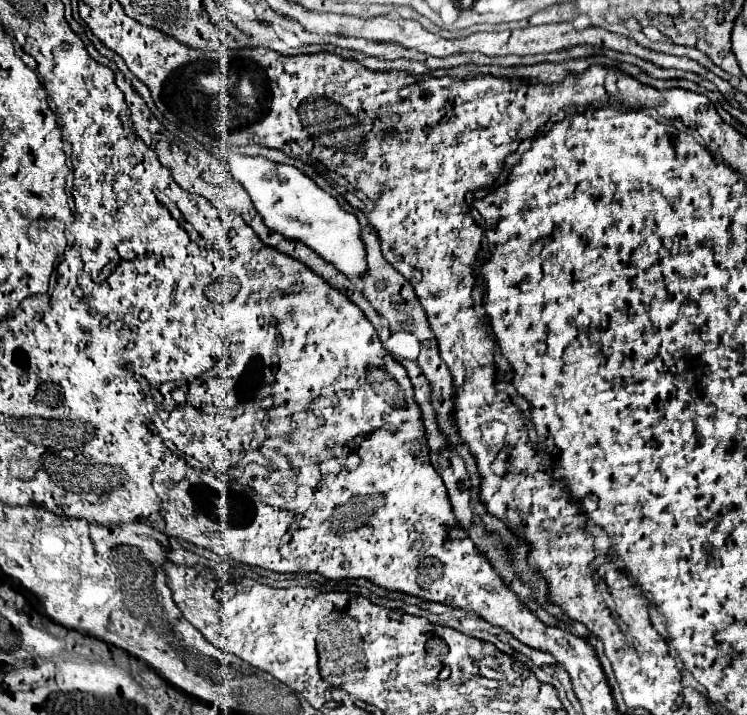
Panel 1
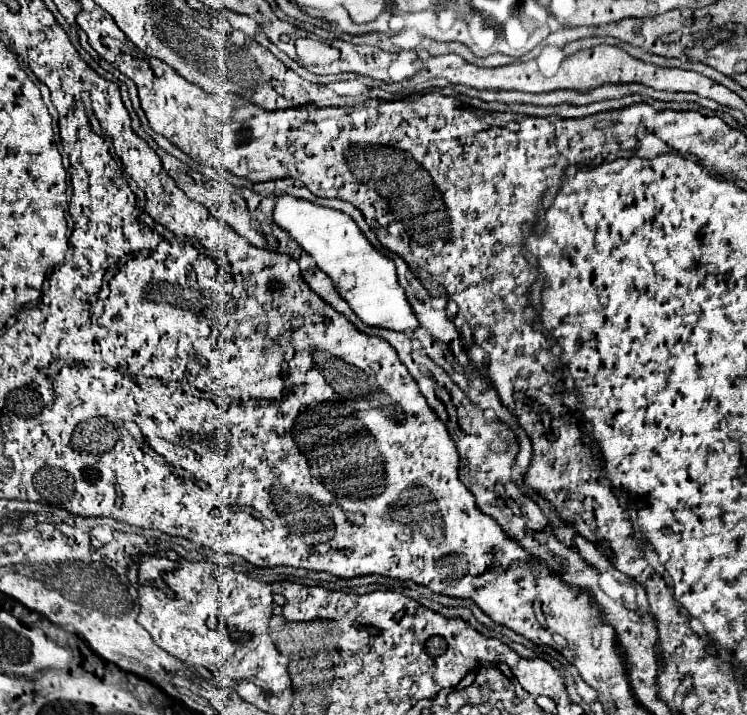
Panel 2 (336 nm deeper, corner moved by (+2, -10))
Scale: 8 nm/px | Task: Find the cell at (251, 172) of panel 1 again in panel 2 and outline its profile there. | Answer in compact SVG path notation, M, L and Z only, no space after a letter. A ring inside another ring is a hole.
M286 193L276 195L274 199L274 223L282 227L316 261L316 265L334 281L340 297L348 301L352 311L366 325L404 333L418 327L418 319L402 287L398 285L394 261L372 247L350 215Z

